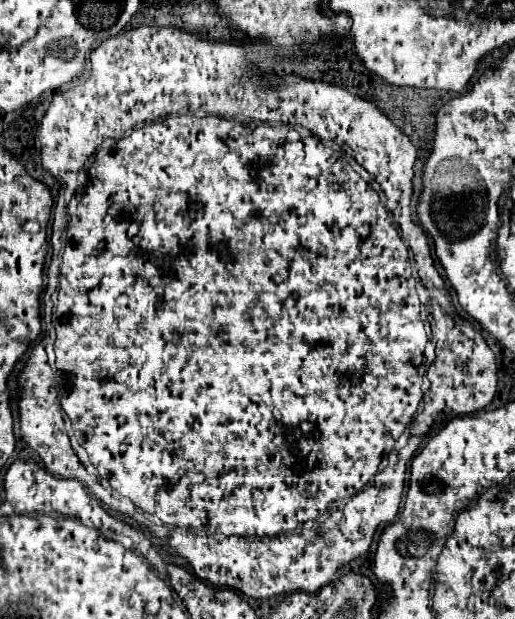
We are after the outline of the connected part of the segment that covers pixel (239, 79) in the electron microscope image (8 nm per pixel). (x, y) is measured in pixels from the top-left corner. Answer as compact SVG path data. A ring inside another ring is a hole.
M141 25L141 27L137 27L137 29L131 29L131 31L125 31L125 33L121 33L121 35L119 35L119 37L113 37L113 39L109 39L109 41L103 41L103 43L101 43L101 45L99 45L99 47L97 47L97 49L95 49L95 51L93 51L93 53L91 53L91 73L89 73L89 77L87 77L87 79L85 79L85 81L81 81L81 83L79 83L79 85L77 85L77 87L75 87L75 89L69 89L69 91L59 91L59 93L55 93L55 97L53 97L53 101L51 101L51 105L49 105L49 109L47 109L47 113L45 113L45 117L43 117L43 121L41 121L41 137L39 137L39 141L41 141L41 163L43 163L43 169L45 169L45 171L49 171L49 173L53 173L53 175L55 175L55 177L57 177L57 179L61 179L61 175L63 175L63 173L67 173L67 171L77 171L77 169L79 169L79 171L77 171L77 173L73 173L73 181L71 181L71 183L73 183L73 195L71 195L71 199L69 199L69 203L67 203L67 205L57 205L57 207L55 207L55 215L53 215L53 235L51 235L51 243L53 243L53 251L55 251L55 253L57 253L57 257L59 257L59 255L61 255L61 251L63 251L63 247L65 247L65 229L67 229L67 247L65 247L65 253L63 253L63 261L61 261L61 269L59 269L59 273L61 273L61 277L59 277L59 305L57 305L57 325L55 325L55 330L54 330L54 326L53 326L53 327L47 327L47 329L51 329L51 331L47 331L47 330L46 330L46 331L45 331L45 332L46 332L46 333L45 333L45 335L47 335L47 333L51 333L51 335L49 335L49 339L51 339L51 351L54 351L54 344L55 344L55 353L57 353L57 369L59 369L59 373L61 373L61 376L56 376L56 373L55 373L55 371L53 371L53 367L51 367L51 357L29 357L29 363L27 363L27 367L25 367L25 369L23 369L23 373L21 373L21 377L19 377L19 385L21 385L21 401L19 401L19 415L21 415L21 435L23 435L23 439L25 439L25 441L27 441L27 445L29 445L29 447L31 447L31 449L33 449L33 451L35 451L35 453L37 453L37 455L39 455L39 457L41 457L41 461L43 461L43 463L45 463L45 467L47 467L47 471L51 471L51 473L53 473L53 475L57 475L57 477L65 477L65 479L79 479L79 481L81 481L81 483L83 483L83 485L85 485L85 487L87 487L87 489L89 489L89 491L91 491L91 493L93 493L93 495L95 495L95 497L97 497L97 499L101 499L101 501L103 501L103 503L105 503L105 505L109 505L109 507L111 507L111 509L113 509L113 511L115 511L115 513L117 513L117 515L123 515L123 517L127 517L127 519L131 519L131 521L135 521L135 523L139 523L139 525L141 525L141 527L146 527L146 528L147 528L147 529L148 529L148 530L149 530L149 533L151 533L151 535L153 535L153 537L155 537L155 539L157 539L157 541L161 541L161 549L163 549L163 551L165 551L165 553L169 553L169 555L171 555L171 557L183 557L183 559L185 559L185 561L187 561L187 565L189 565L189 569L191 569L191 571L193 571L193 575L195 575L195 577L199 577L199 579L203 579L203 581L209 581L209 583L211 583L211 585L213 585L213 587L229 587L229 589L235 589L235 591L241 591L241 593L245 593L245 595L247 595L247 597L253 597L253 599L269 599L269 597L275 597L275 595L285 595L285 593L297 593L297 591L303 591L303 593L317 593L317 591L319 591L319 589L321 589L321 587L323 587L323 585L327 585L327 583L331 583L331 581L333 581L333 579L335 579L335 575L337 575L337 571L339 571L339 569L341 569L341 567L343 567L343 565L349 565L349 563L353 563L353 561L355 561L355 559L359 559L359 557L363 557L363 555L365 555L365 553L367 553L367 551L369 551L369 548L370 548L370 546L371 546L371 543L372 543L372 541L373 541L373 536L374 536L374 533L375 533L375 529L377 529L377 527L379 527L379 523L391 523L391 521L393 521L393 519L395 519L395 517L397 517L397 511L399 511L399 501L401 501L401 493L403 493L403 483L405 483L405 471L407 471L407 461L409 461L409 459L411 459L411 457L413 457L413 455L415 455L415 449L417 449L417 447L419 447L419 443L421 443L421 441L423 441L423 437L425 437L425 435L429 435L429 433L431 433L431 431L433 431L433 427L435 427L435 423L443 423L443 421L447 421L447 419L451 419L451 417L455 417L455 415L469 415L469 413L475 413L475 411L481 411L481 409L485 409L485 407L487 407L487 405L489 405L489 403L491 403L491 401L493 401L493 397L495 397L495 389L497 389L497 365L495 365L495 355L493 355L493 351L491 351L491 349L489 349L489 347L487 347L487 343L485 343L485 341L483 341L483 337L481 337L481 333L473 333L473 335L467 335L467 333L461 333L461 329L459 329L459 327L457 327L457 325L456 325L456 323L455 323L455 322L454 322L454 320L453 320L453 319L451 319L451 318L452 318L452 317L451 317L451 316L449 316L449 315L447 315L447 314L446 314L446 313L445 313L445 312L444 312L444 311L433 311L433 313L431 313L431 331L433 331L433 343L435 343L435 353L437 353L437 357L435 357L435 361L433 361L433 363L431 363L431 365L429 365L429 381L431 381L431 387L429 387L429 389L427 389L427 393L425 393L425 395L424 395L424 396L423 396L423 398L422 398L422 401L423 401L423 402L424 402L424 405L425 405L425 411L423 411L423 413L421 413L421 417L417 417L417 421L413 421L413 415L415 415L415 411L417 411L417 407L419 407L419 401L421 401L421 385L423 385L423 375L425 375L425 365L423 365L423 349L425 349L425 345L427 345L427 335L425 335L425 329L423 329L423 321L421 321L421 315L419 315L419 305L421 305L421 303L419 303L419 297L417 297L417 291L415 291L415 279L413 279L413 273L411 273L411 263L409 263L409 255L407 255L407 249L405 249L405 243L403 243L403 239L401 239L401 237L399 237L399 231L397 231L397 227L399 227L399 229L401 229L401 235L403 235L403 237L405 237L405 241L407 241L407 245L409 245L409 247L411 247L411 249L413 249L413 253L415 253L415 267L417 267L417 273L419 273L419 277L421 277L421 281L423 281L423 283L437 283L437 285L441 285L441 283L443 283L443 281L441 281L441 279L439 279L439 275L437 275L437 271L435 271L435 267L433 267L433 259L431 259L431 249L429 249L429 241L427 241L427 235L425 235L425 233L423 233L423 229L421 229L421 227L419 227L419 225L417 225L417 223L415 223L415 221L411 221L411 193L413 193L413 163L415 163L415 159L417 159L417 149L415 149L415 147L413 147L413 143L411 143L411 141L409 141L409 139L407 139L407 135L403 135L403 133L401 133L401 131L399 131L399 129L397 129L397 127L395 127L395 125L393 125L393 123L391 123L391 121L389 121L389 119L387 119L387 117L385 117L385 115L383 115L383 113L381 113L381 111L379 111L379 109L377 109L377 107L375 107L375 105L373 105L373 103L371 103L371 101L365 101L365 99L361 99L361 97L357 97L357 95L351 95L351 93L349 93L349 91L345 91L345 89L341 89L341 87L337 87L337 85L329 85L329 83L323 83L323 81L307 81L307 79L299 79L299 77L285 77L285 83L283 83L283 85L279 85L279 89L275 89L275 87L271 87L271 89L265 89L265 87L259 87L259 81L249 81L249 75L247 75L247 71L245 71L245 65L247 65L247 63L245 63L245 49L243 49L243 47L241 47L241 45L229 45L229 43L209 43L209 41L199 41L199 39L195 39L195 37L193 37L193 35L189 35L189 33L185 33L185 31L179 31L179 29L173 29L173 27L151 27L151 25ZM345 153L347 153L347 155L349 155L349 157L353 157L353 159L355 159L355 161L357 161L357 163L359 163L359 165L361 165L361 167L363 167L363 169L365 169L365 171L369 171L369 173L371 173L371 175L373 175L373 177L375 177L375 181L377 181L377 183L379 183L379 185L381 185L381 191L383 191L383 193L385 193L385 199L387 199L387 201L385 201L385 207L387 207L387 209L385 209L385 207L383 207L383 203L381 203L381 201L379 201L379 193L377 193L377 191L375 191L375 189L373 189L373 187L371 187L371 185L369 185L369 181L367 181L367 177L365 177L365 175L363 175L363 173L359 173L359 171L357 171L357 167L355 167L355 165L353 165L353 161L351 161L351 159L349 159L349 157L347 157L347 155L345 155ZM58 386L59 386L59 387L61 387L61 389L63 389L63 397L61 397L61 405L60 405L60 401L59 401L59 391L57 391L57 389L55 389L55 387L58 387ZM411 421L413 421L413 429L411 429L411 439L409 439L409 441L399 441L399 443L397 443L397 449L393 449L393 445L395 445L395 441L397 441L397 439L399 439L399 437L401 437L401 435L403 435L403 431L405 431L405 429L407 429L407 427L409 427L409 425L411 425ZM223 531L225 531L225 533L227 533L227 535L231 535L231 537L222 537L222 533L223 533Z

